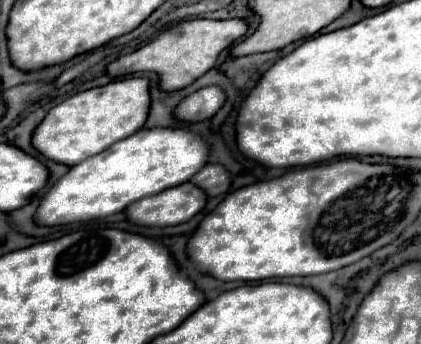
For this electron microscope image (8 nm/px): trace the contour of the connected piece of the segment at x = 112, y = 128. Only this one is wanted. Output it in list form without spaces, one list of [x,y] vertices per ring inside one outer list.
[[[129,77],[75,93],[73,97],[55,105],[39,123],[33,133],[33,147],[45,157],[65,165],[77,165],[101,153],[105,147],[137,133],[137,129],[145,125],[151,111],[149,87],[151,81],[147,77]]]

